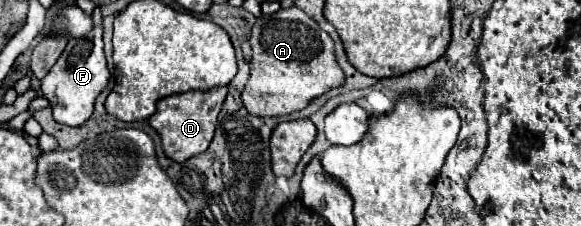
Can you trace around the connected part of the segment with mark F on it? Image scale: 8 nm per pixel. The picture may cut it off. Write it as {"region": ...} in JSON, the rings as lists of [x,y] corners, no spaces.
{"region":[[[99,26],[99,28],[93,28],[93,40],[87,40],[87,38],[75,38],[75,40],[71,40],[69,48],[65,48],[65,52],[53,64],[53,68],[49,70],[49,74],[41,80],[41,92],[51,102],[53,118],[59,124],[73,126],[73,128],[83,126],[91,118],[91,114],[93,114],[95,98],[109,84],[111,72],[109,72],[107,62],[105,62],[101,34],[103,34],[103,30]]]}

